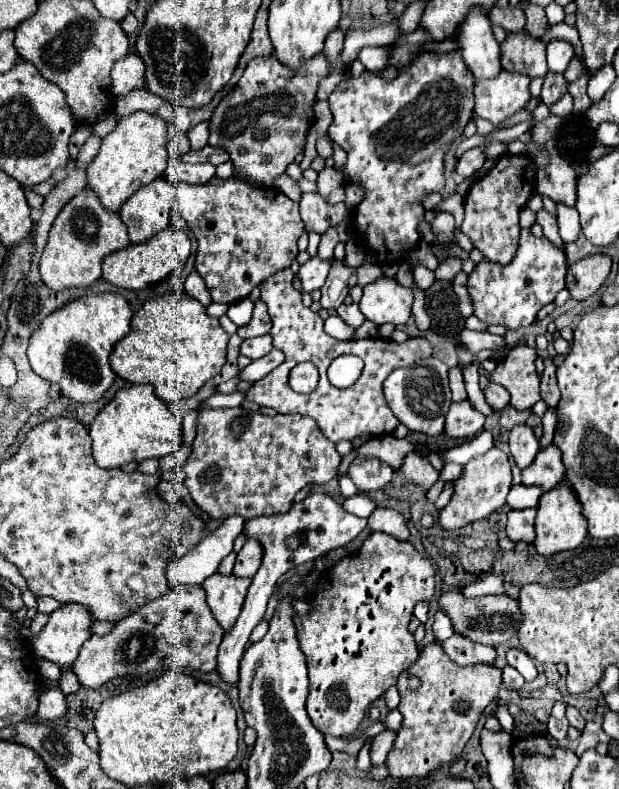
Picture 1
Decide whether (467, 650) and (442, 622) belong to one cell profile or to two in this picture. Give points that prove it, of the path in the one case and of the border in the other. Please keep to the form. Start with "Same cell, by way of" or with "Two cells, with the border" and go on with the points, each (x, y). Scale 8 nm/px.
Two cells, with the border (435, 640), (446, 640), (447, 638), (450, 638), (455, 632)

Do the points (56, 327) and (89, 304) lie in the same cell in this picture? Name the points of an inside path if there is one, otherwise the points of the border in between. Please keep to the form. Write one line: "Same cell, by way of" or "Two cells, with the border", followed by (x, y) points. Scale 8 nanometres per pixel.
Same cell, by way of (82, 323)

